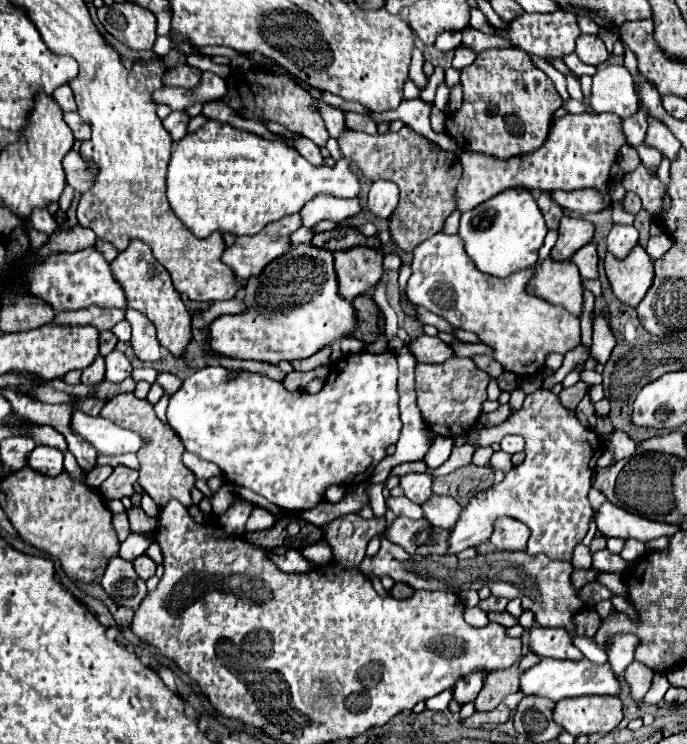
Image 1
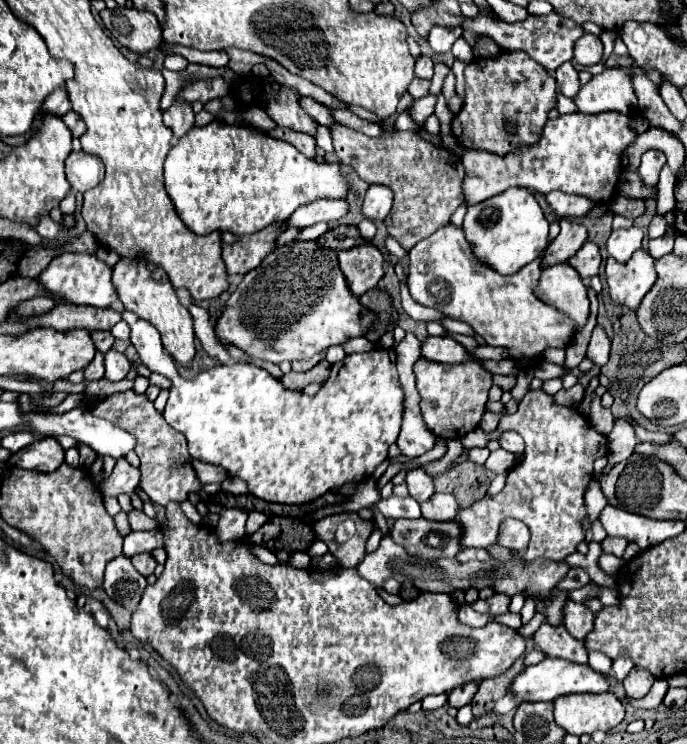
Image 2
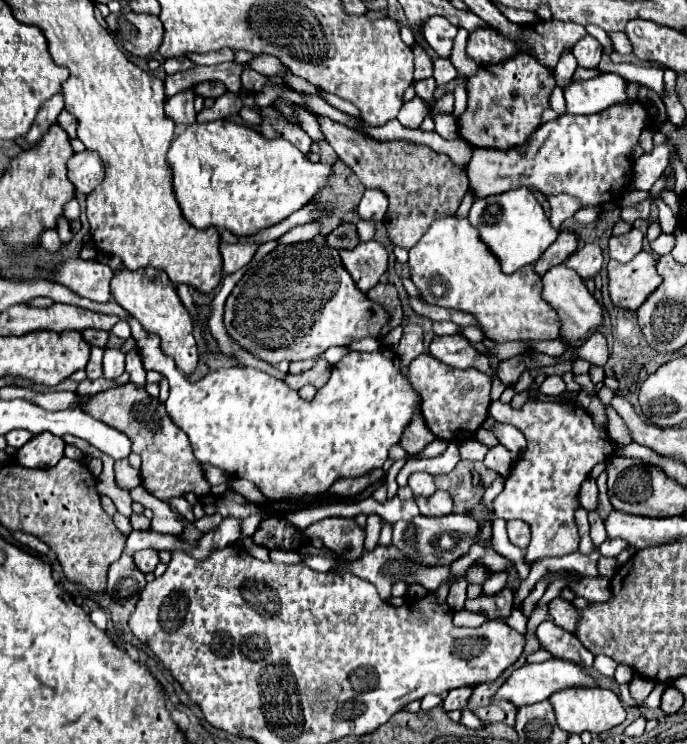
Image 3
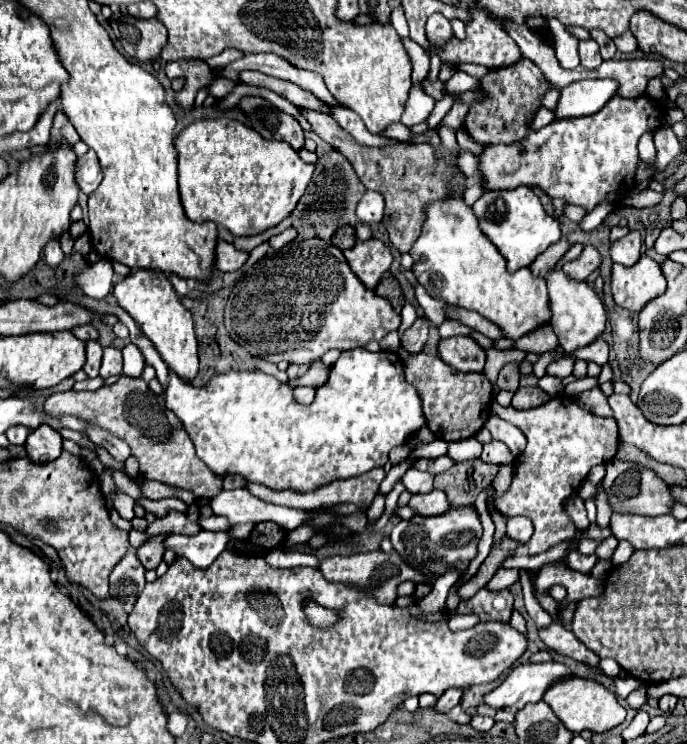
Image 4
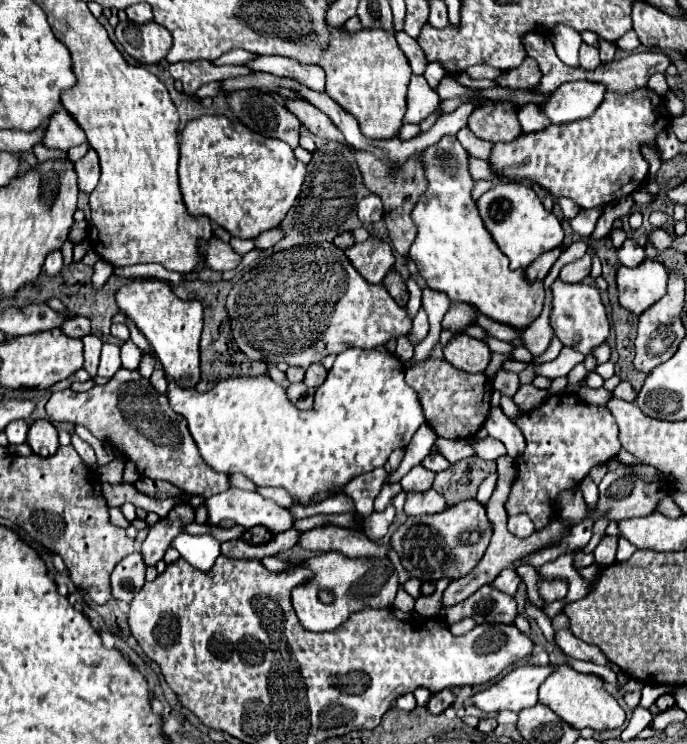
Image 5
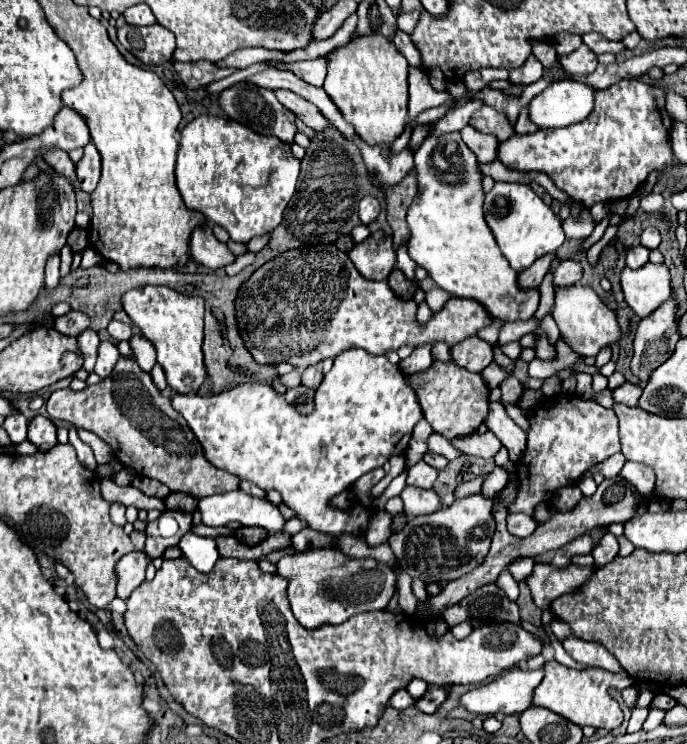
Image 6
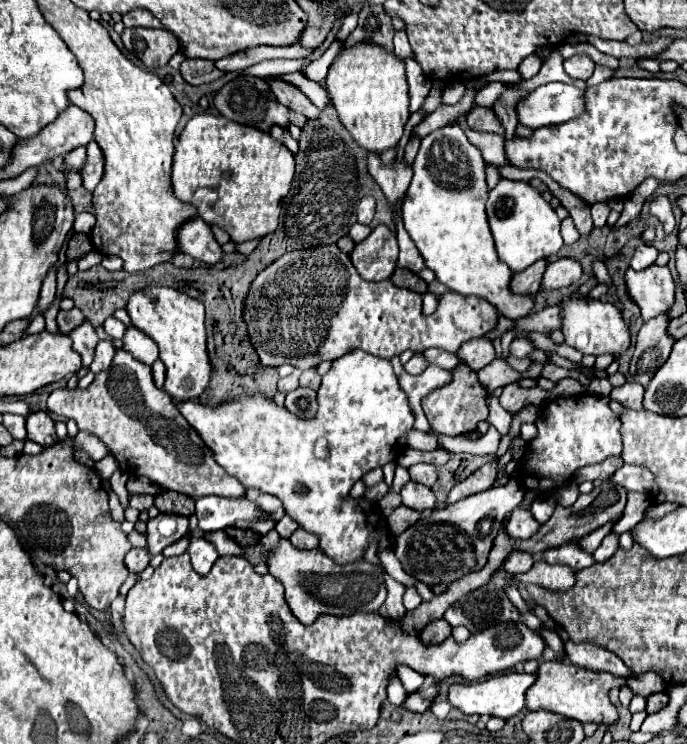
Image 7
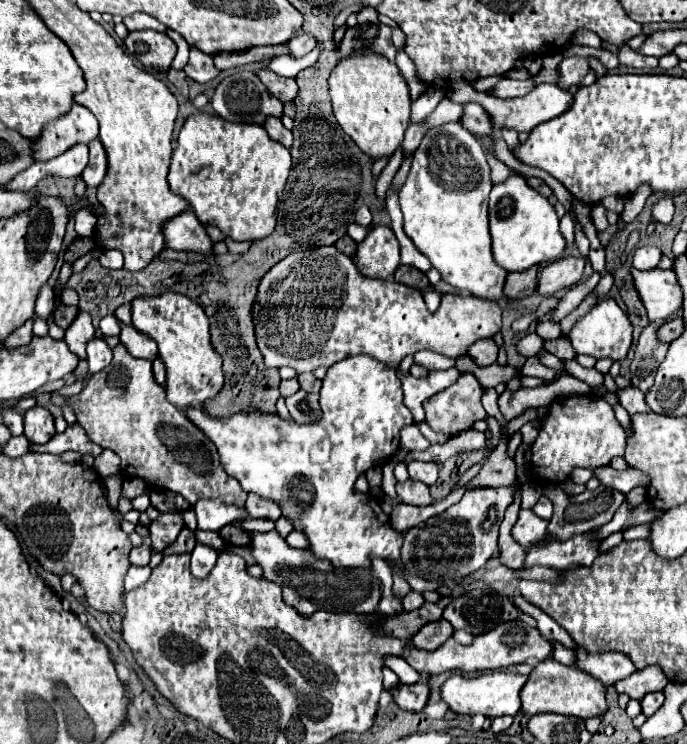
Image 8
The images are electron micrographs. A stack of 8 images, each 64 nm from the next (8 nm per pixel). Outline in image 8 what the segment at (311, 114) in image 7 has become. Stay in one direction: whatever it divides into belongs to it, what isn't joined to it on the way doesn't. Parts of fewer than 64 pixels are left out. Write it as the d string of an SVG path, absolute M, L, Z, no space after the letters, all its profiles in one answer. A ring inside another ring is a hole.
M266 68L258 70L258 78L262 80L262 84L264 84L278 100L282 100L282 102L292 102L292 104L294 104L294 100L296 100L296 96L298 96L298 84L296 84L294 78L282 78L282 76L266 70Z

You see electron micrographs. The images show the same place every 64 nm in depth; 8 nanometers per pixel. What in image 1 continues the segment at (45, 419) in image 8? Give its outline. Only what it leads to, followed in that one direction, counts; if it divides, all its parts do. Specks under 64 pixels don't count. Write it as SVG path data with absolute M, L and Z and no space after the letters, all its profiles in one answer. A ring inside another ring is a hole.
M38 446L28 456L28 466L32 466L34 470L38 470L46 476L58 476L64 470L62 462L64 462L64 454L52 446Z

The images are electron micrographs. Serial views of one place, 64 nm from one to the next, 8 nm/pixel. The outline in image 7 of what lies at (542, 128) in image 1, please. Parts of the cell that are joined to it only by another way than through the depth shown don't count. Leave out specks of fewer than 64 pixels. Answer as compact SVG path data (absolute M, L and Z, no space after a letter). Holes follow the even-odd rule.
M532 54L532 56L524 58L524 60L522 60L522 64L518 66L522 80L530 80L532 76L536 76L536 74L540 72L540 66L542 66L542 60L540 60L536 54ZM474 108L468 114L468 126L478 132L494 132L504 136L504 128L492 108Z

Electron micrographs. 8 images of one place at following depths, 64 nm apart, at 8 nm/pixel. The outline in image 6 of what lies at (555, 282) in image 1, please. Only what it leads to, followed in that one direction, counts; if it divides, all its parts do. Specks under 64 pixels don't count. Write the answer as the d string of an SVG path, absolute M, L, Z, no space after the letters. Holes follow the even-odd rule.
M556 286L556 304L552 318L560 328L562 340L582 356L596 356L602 348L620 340L620 326L614 310L610 310L590 286Z

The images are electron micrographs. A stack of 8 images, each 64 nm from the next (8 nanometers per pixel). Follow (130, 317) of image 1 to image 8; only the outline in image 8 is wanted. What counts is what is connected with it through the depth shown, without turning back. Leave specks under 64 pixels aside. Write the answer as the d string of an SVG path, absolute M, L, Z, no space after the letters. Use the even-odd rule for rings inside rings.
M350 356L350 358L344 358L340 362L336 362L334 366L328 368L324 380L322 380L322 390L320 390L320 406L322 406L322 418L312 422L312 424L298 424L295 421L282 420L278 414L266 414L262 410L250 410L248 414L244 412L238 412L238 414L230 414L228 418L212 418L208 412L204 412L202 408L196 408L196 406L190 406L186 408L186 416L188 420L192 420L192 424L196 424L218 448L218 454L220 454L220 464L222 468L228 472L228 476L234 476L240 486L246 490L246 492L254 492L254 494L260 494L264 498L270 498L270 500L276 500L282 508L282 516L286 516L296 530L302 530L308 540L310 540L310 550L320 556L320 558L326 558L330 560L336 568L370 568L370 554L376 554L380 558L390 558L394 560L394 564L402 570L402 574L406 574L406 568L400 560L400 546L402 546L402 532L396 532L392 530L390 526L390 518L382 512L378 500L370 498L370 494L360 494L360 492L354 492L354 482L360 474L364 474L366 470L370 470L372 466L382 466L384 462L388 462L392 458L392 454L400 448L400 430L408 424L414 422L410 410L404 406L402 402L402 386L400 386L400 380L394 372L394 368L388 368L386 364L380 364L380 360L372 360L370 356Z

